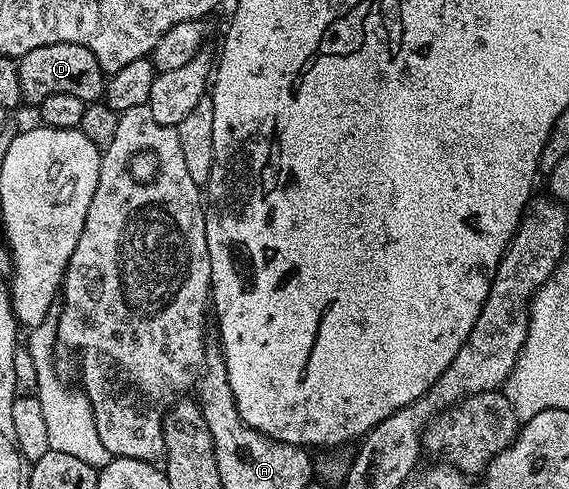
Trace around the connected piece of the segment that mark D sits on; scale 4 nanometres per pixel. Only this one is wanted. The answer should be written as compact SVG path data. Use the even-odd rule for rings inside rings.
M59 42L39 46L17 60L21 99L27 105L36 106L51 94L75 94L75 98L86 102L97 102L104 97L107 73L101 69L95 54L87 46L71 42Z

